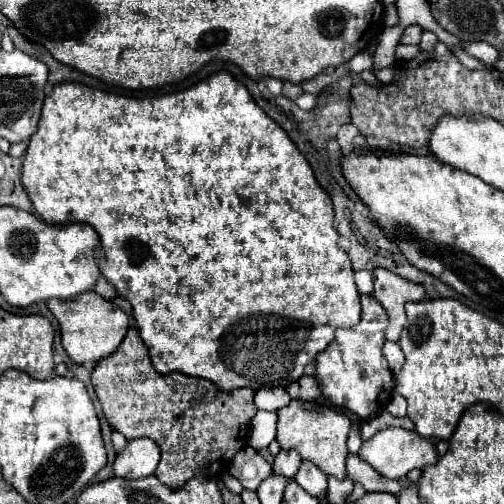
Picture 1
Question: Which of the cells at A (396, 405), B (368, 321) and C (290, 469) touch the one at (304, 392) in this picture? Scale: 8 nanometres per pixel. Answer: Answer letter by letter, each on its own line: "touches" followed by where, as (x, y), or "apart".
A: apart
B: touches (320, 384)
C: apart

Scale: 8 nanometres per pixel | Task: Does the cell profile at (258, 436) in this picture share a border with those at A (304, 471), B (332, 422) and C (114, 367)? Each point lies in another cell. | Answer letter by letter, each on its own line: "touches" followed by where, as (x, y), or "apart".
A: apart
B: touches (276, 425)
C: touches (249, 427)

